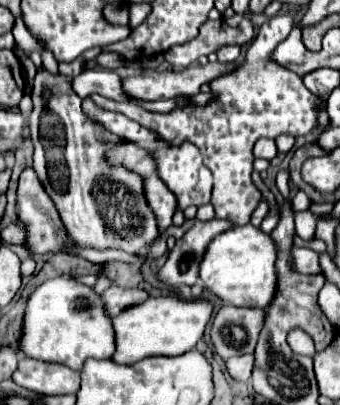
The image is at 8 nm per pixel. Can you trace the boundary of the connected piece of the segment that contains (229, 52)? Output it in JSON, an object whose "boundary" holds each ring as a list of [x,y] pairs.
{"boundary":[[[225,46],[225,48],[217,50],[219,62],[235,62],[239,58],[239,54],[241,54],[239,46]]]}

